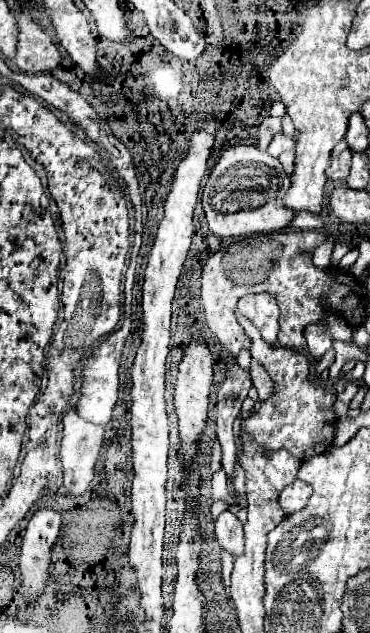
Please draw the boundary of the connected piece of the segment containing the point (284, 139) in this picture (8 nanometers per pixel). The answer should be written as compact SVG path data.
M277 133L275 137L273 137L273 141L271 141L271 145L269 145L269 153L273 155L273 157L279 157L283 151L293 151L295 149L295 141L291 139L291 137L287 137L285 133Z

